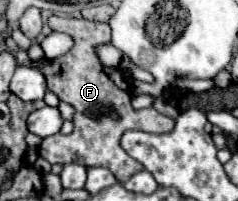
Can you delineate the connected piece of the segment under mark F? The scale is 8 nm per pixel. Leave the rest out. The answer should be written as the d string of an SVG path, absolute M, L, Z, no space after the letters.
M51 16L49 26L57 32L67 32L73 36L75 46L71 52L57 60L47 60L43 58L39 62L41 72L47 78L47 86L53 94L59 96L59 100L69 102L75 108L75 130L73 134L53 134L41 140L39 144L39 156L49 160L51 164L81 164L81 166L103 166L113 172L119 184L125 184L135 172L141 172L143 166L127 156L127 152L121 148L121 136L127 130L141 130L141 132L151 132L151 134L167 134L173 130L173 120L167 116L161 116L155 108L143 108L143 110L133 110L131 106L131 90L129 84L117 76L113 80L103 64L99 62L95 54L95 46L101 42L111 40L111 30L109 24L105 22L91 22L83 18L61 18L61 16Z

